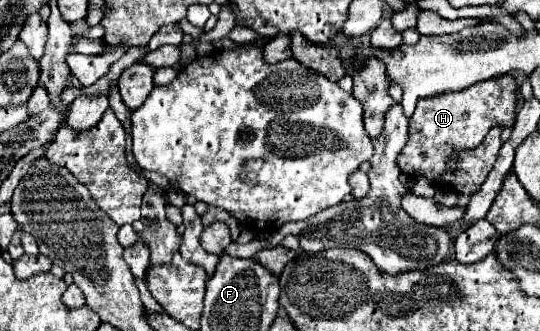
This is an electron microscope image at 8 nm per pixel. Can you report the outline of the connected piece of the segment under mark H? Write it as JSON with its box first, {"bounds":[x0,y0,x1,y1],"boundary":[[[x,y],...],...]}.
{"bounds":[398,74,518,184],"boundary":[[[504,74],[494,80],[478,82],[458,94],[440,94],[434,98],[424,98],[416,106],[414,116],[410,118],[410,136],[398,156],[398,164],[404,174],[428,176],[434,184],[444,172],[454,170],[454,150],[478,146],[490,128],[494,126],[512,126],[516,114],[516,94],[518,86],[512,76]]]}

